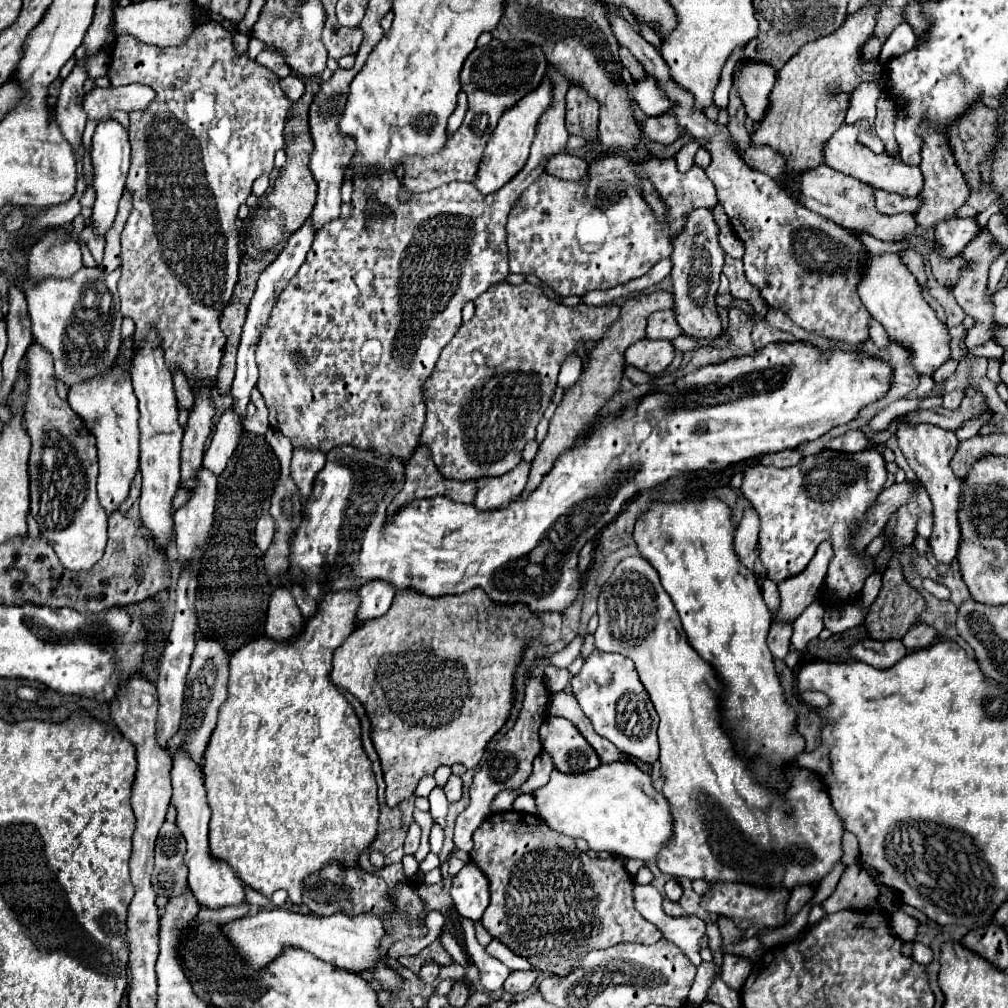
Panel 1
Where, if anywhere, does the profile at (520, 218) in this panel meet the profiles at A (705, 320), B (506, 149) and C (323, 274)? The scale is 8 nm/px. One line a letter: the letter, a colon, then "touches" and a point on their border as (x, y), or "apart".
A: touches (683, 224)
B: apart
C: touches (508, 217)

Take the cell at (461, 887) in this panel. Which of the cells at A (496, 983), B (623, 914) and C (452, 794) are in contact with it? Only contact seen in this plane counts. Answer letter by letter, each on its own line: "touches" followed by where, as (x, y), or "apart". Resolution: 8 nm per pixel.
A: touches (466, 916)
B: touches (488, 882)
C: apart

